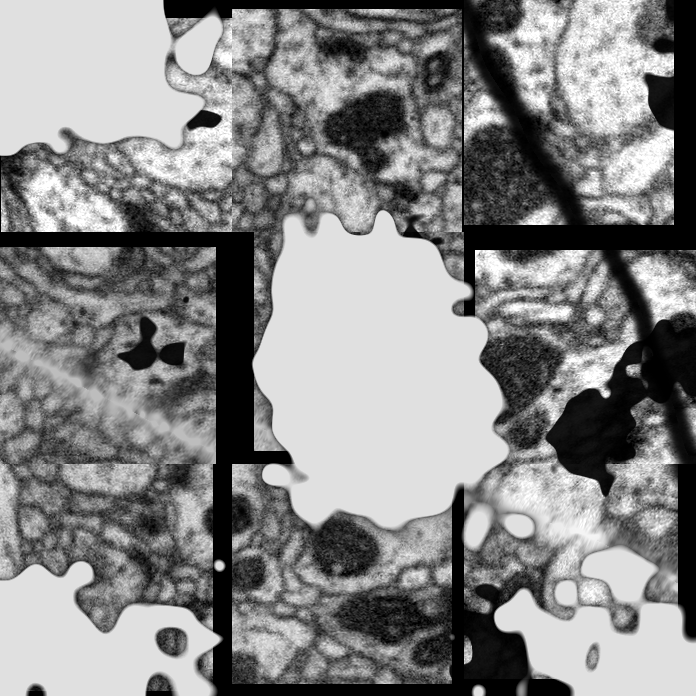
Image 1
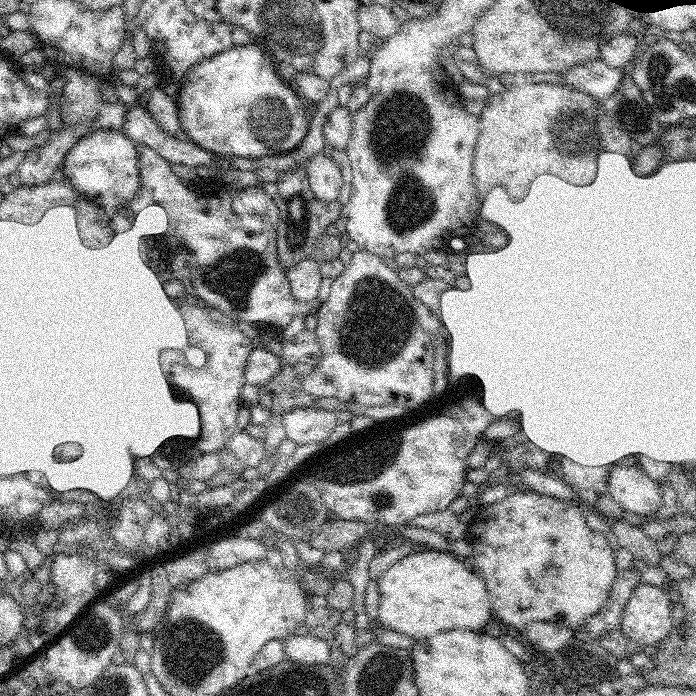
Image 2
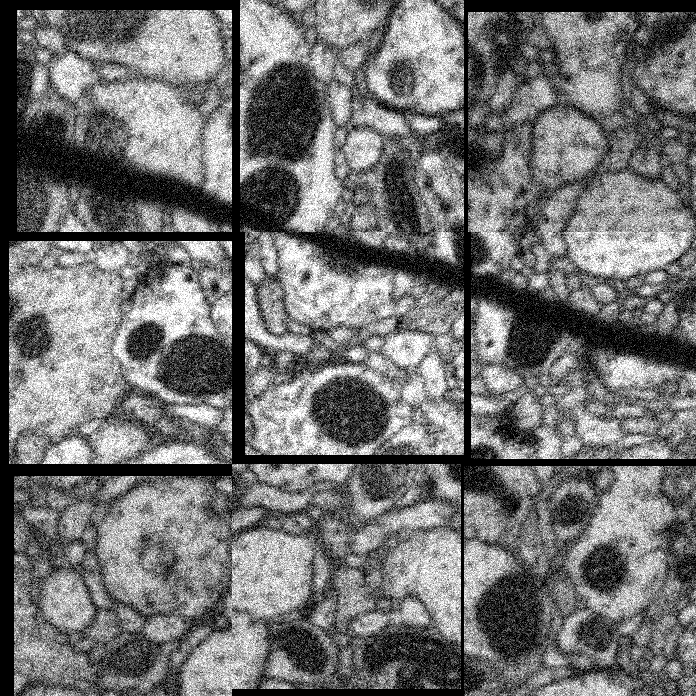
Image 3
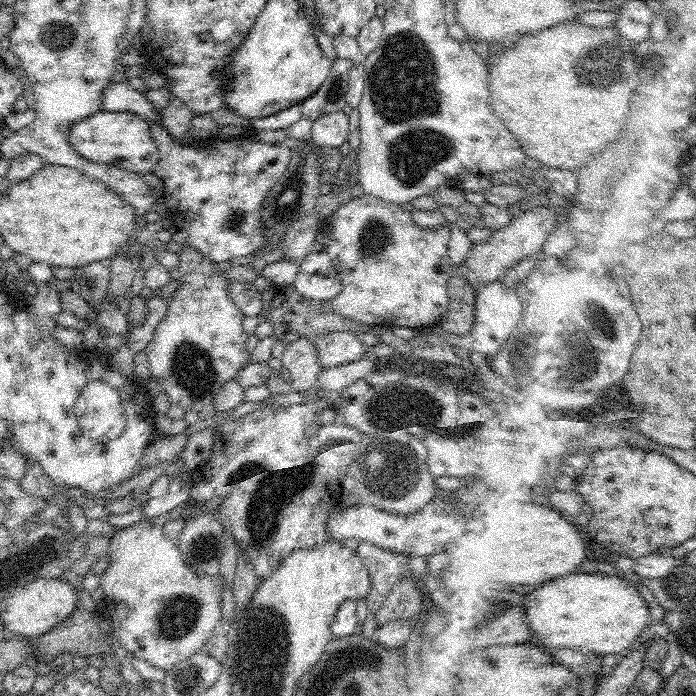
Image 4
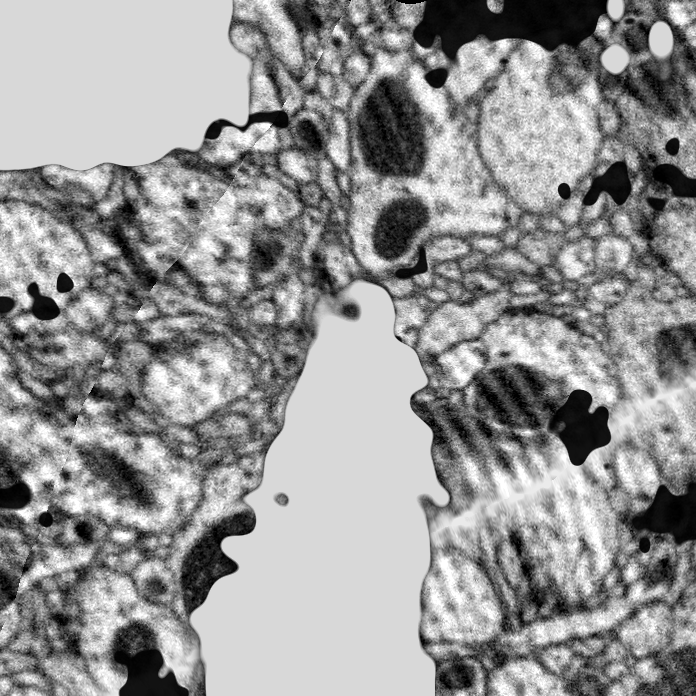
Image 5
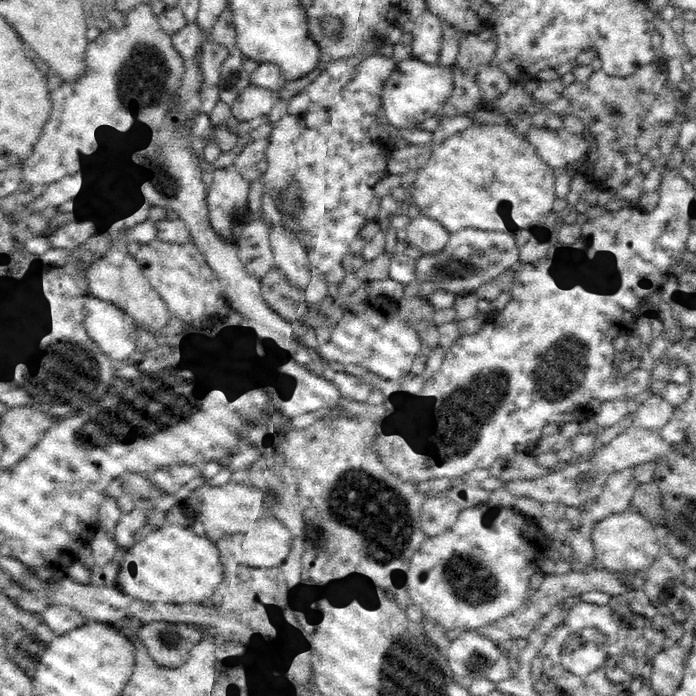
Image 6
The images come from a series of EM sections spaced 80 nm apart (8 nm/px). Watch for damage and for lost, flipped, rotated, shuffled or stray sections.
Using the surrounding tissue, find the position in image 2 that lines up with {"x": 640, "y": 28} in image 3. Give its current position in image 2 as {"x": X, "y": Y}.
{"x": 33, "y": 51}

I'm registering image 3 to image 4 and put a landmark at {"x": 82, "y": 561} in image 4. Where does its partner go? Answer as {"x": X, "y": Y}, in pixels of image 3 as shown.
{"x": 694, "y": 477}

